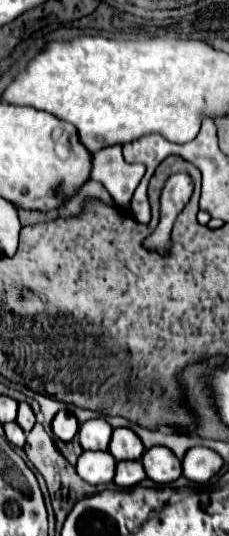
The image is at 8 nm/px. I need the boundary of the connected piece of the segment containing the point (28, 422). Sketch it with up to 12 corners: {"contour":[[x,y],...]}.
{"contour":[[20,403],[16,423],[28,433],[34,427],[34,411]]}

